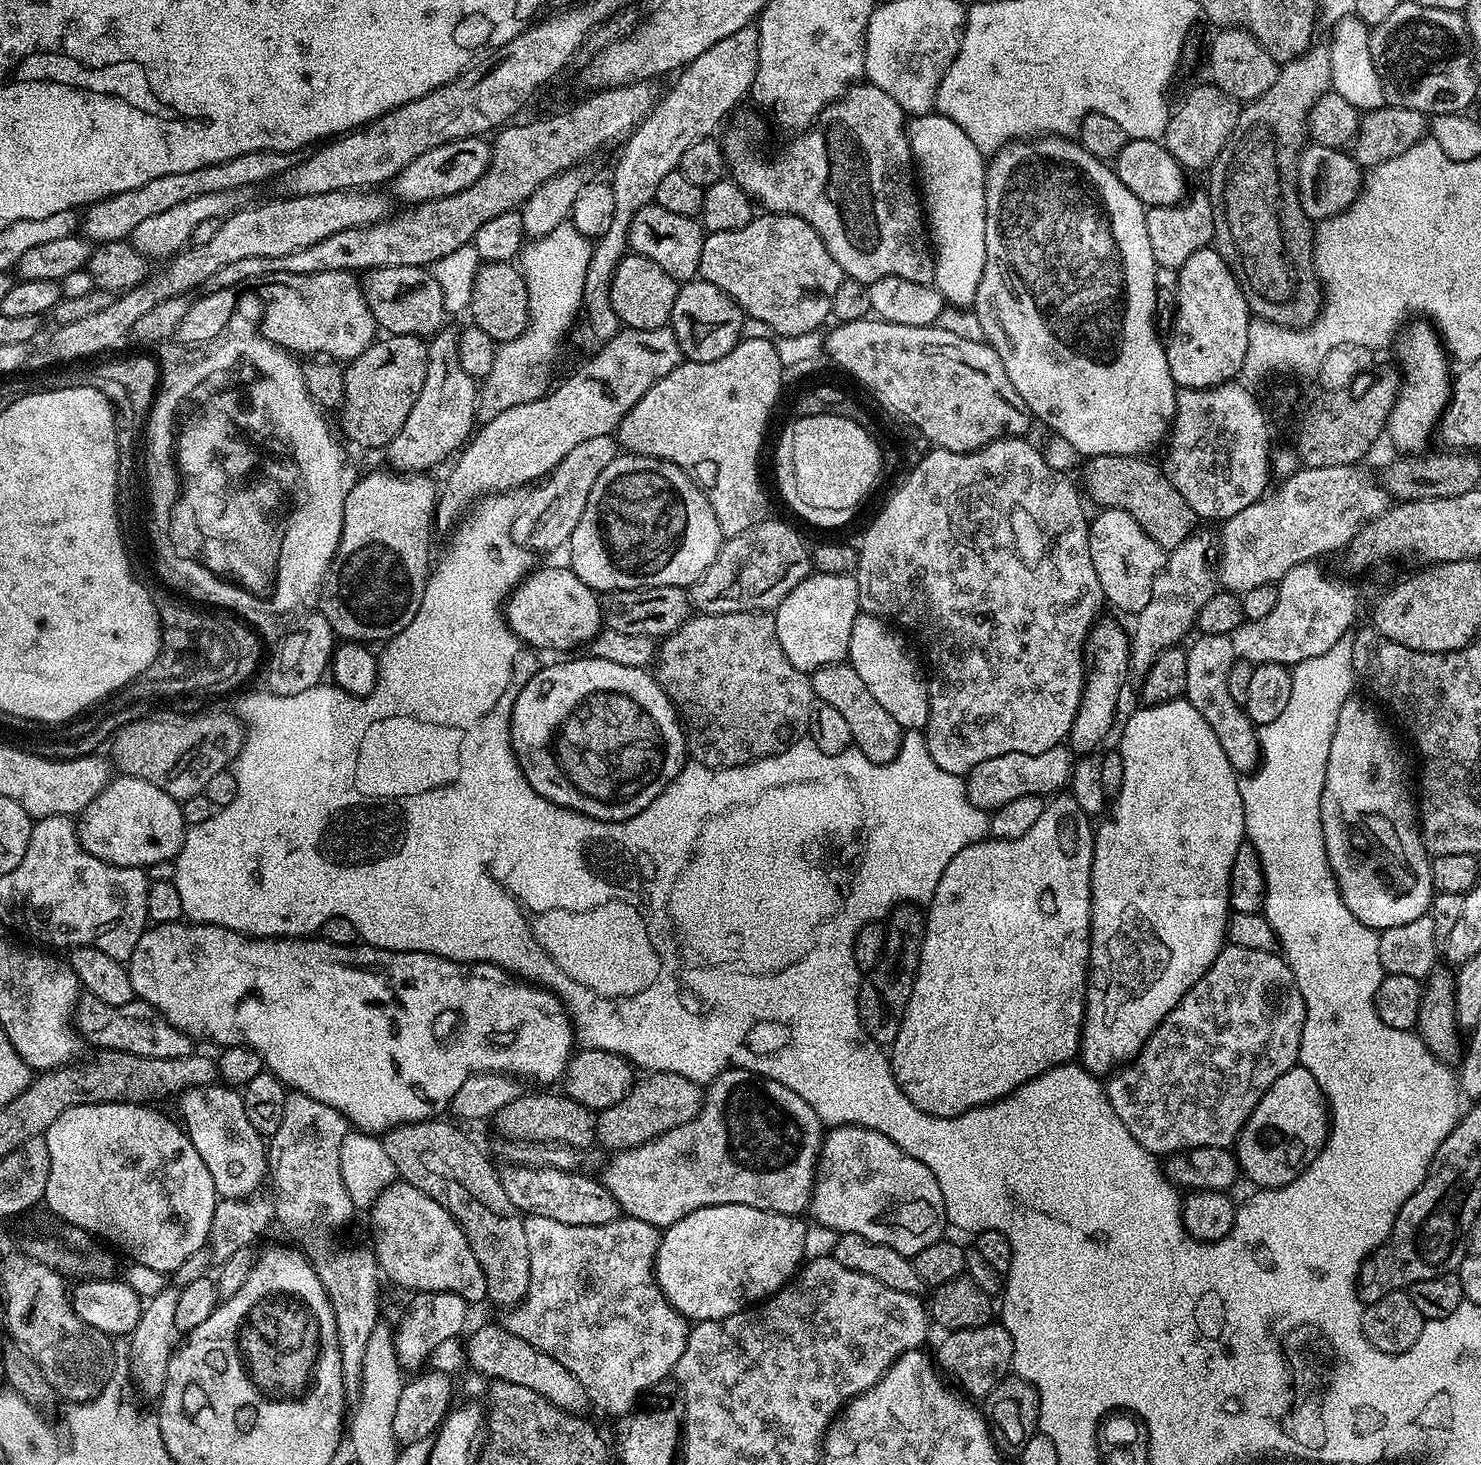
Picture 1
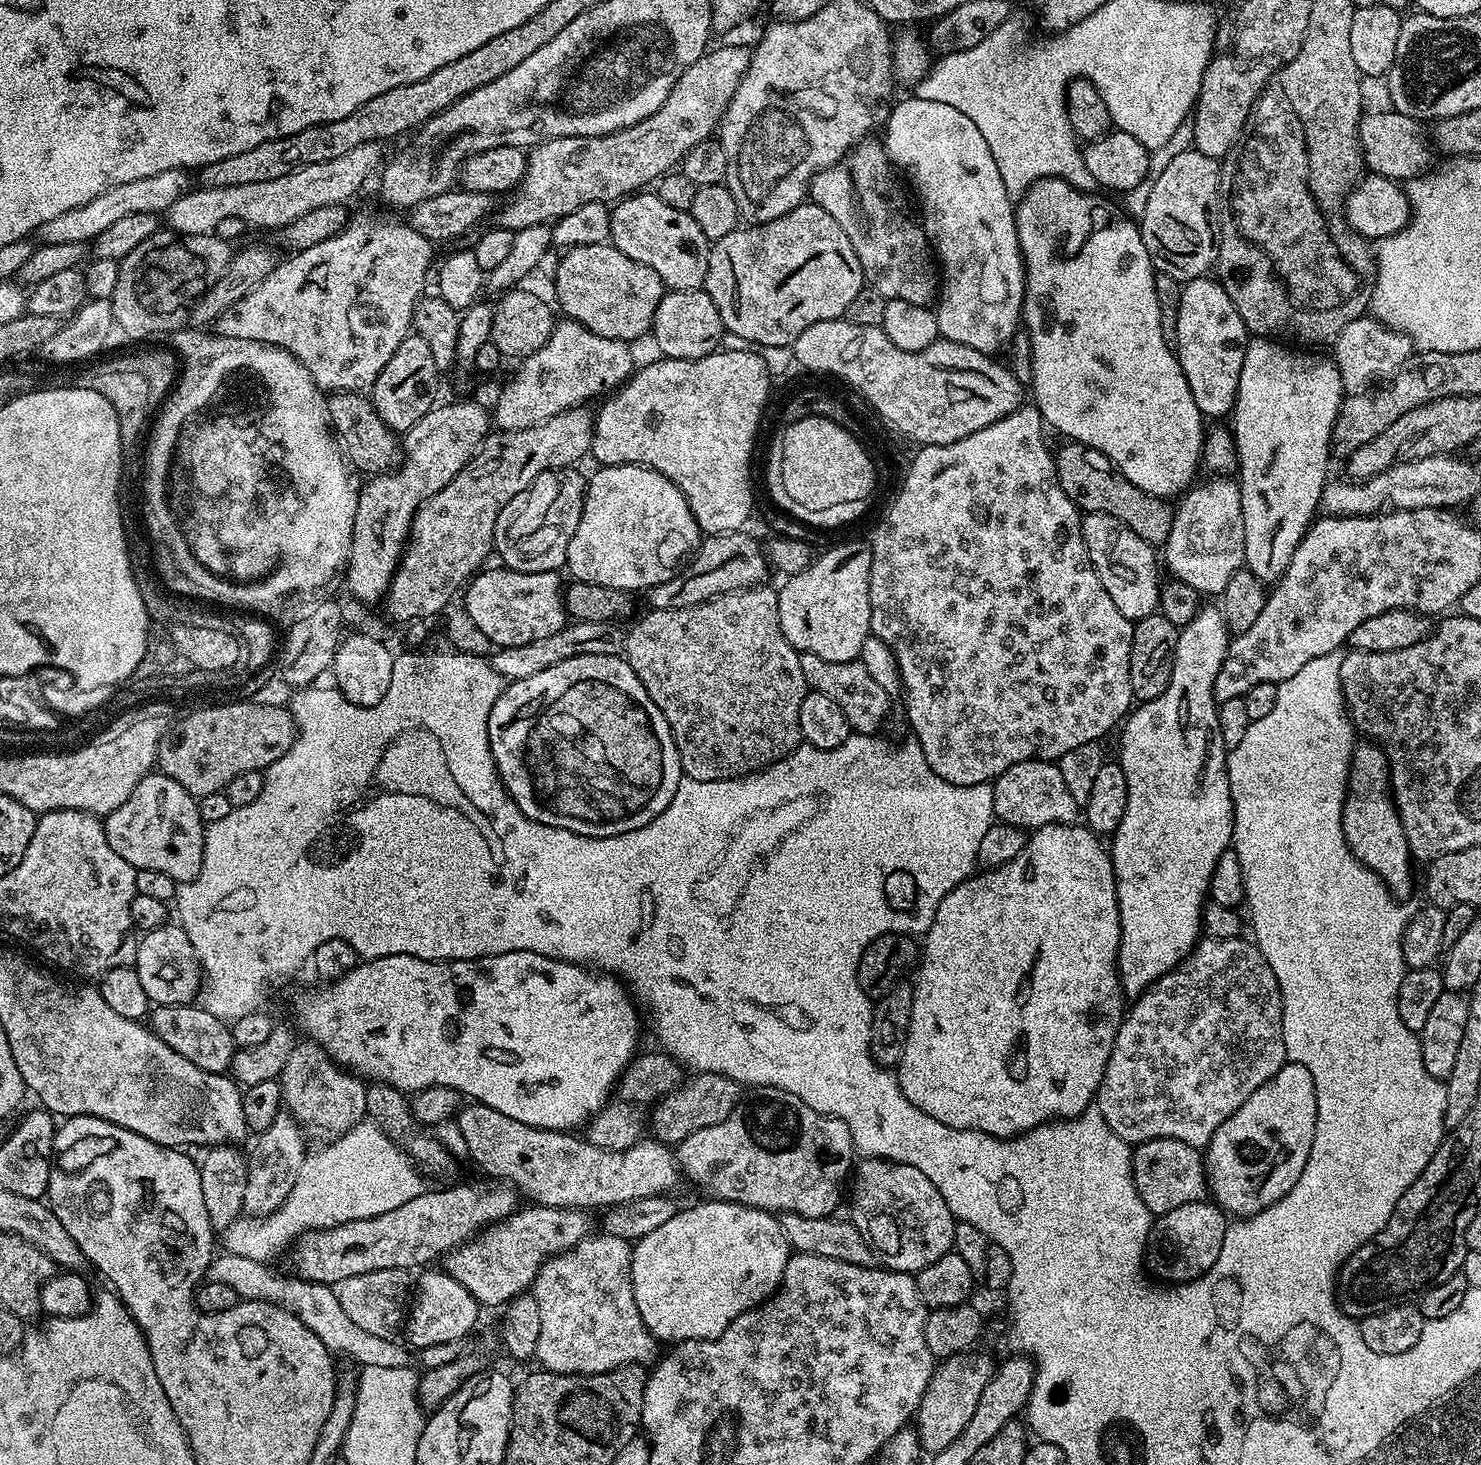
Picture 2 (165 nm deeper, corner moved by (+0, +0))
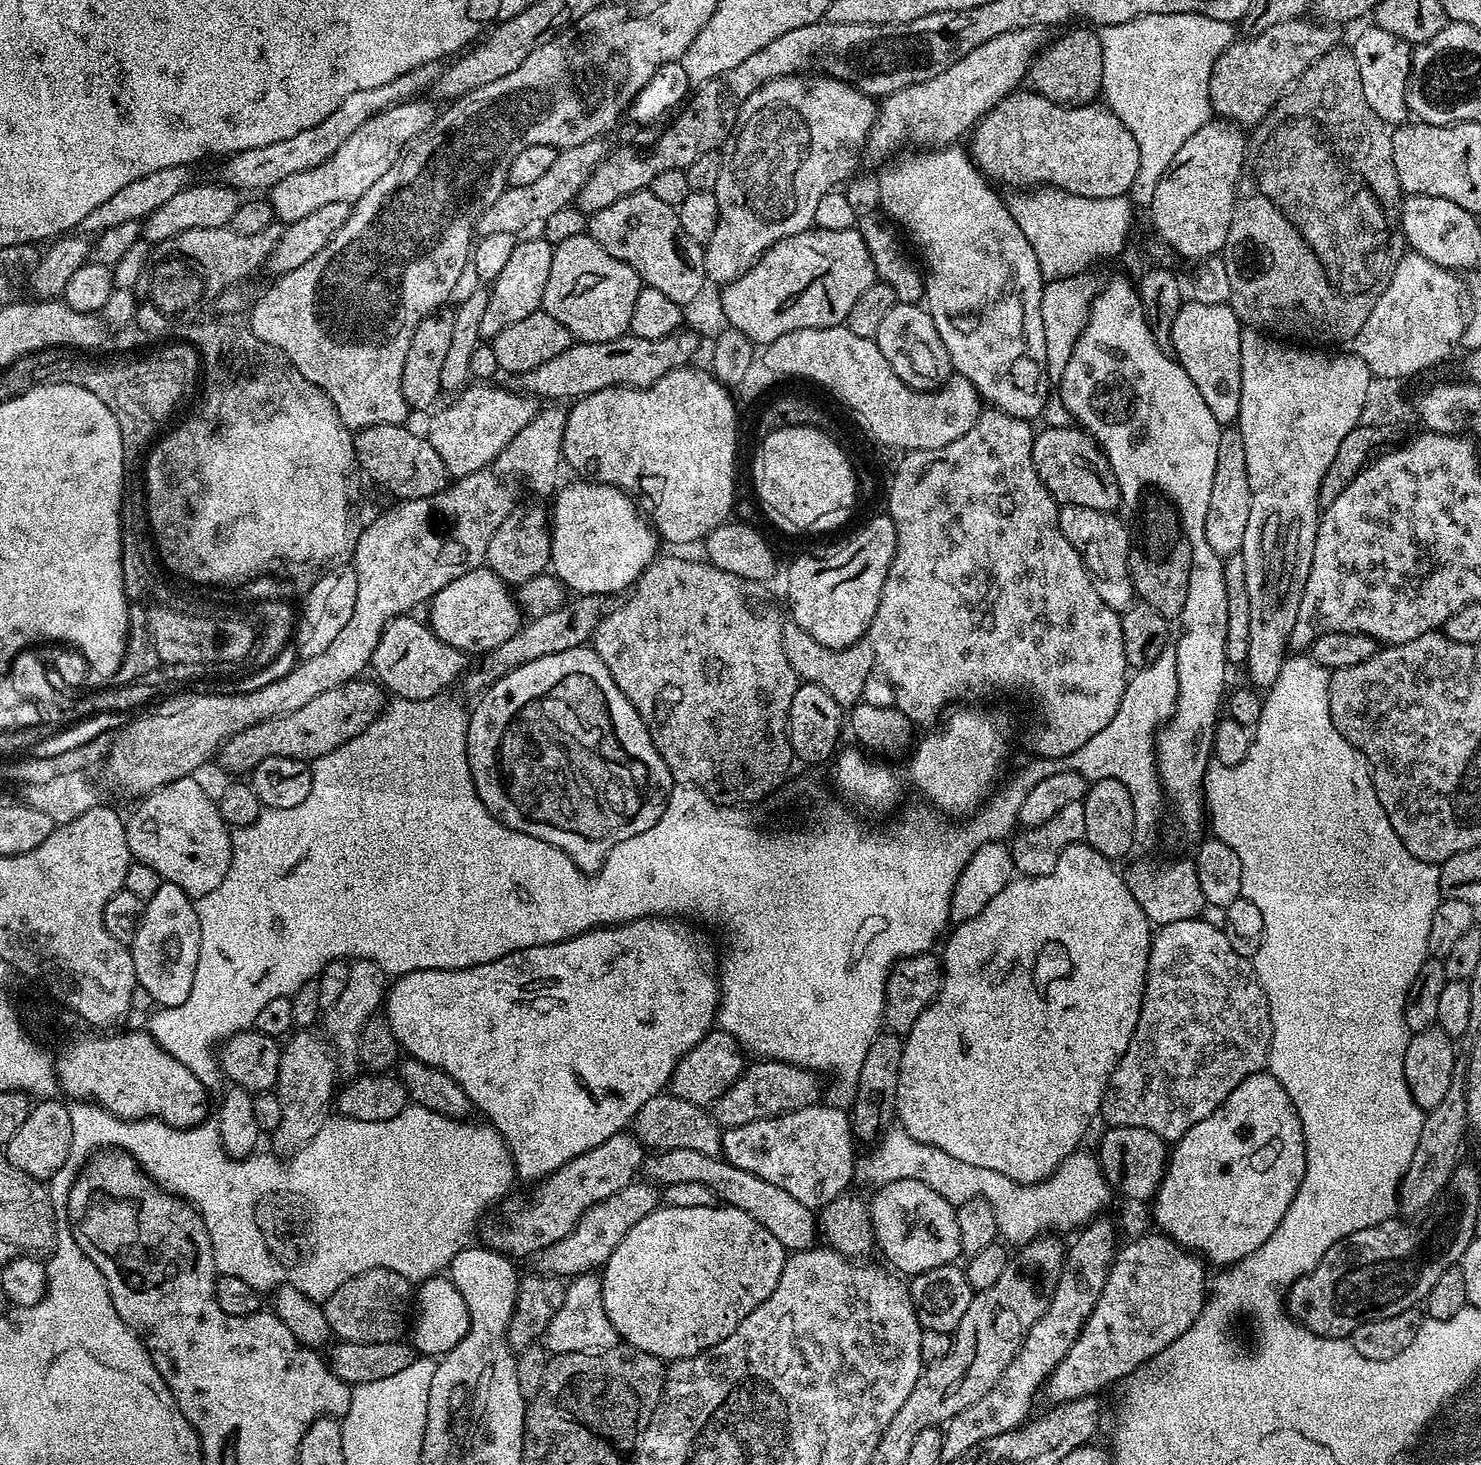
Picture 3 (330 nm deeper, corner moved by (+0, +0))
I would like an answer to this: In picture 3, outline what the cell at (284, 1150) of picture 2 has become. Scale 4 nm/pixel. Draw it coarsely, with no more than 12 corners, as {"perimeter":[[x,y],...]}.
{"perimeter":[[312,1030],[287,1037],[270,1134],[284,1158],[318,1134],[338,1064]]}

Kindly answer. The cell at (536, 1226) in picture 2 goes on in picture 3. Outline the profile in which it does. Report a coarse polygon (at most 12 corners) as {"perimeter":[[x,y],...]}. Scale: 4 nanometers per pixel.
{"perimeter":[[651,1182],[588,1208],[566,1238],[539,1249],[539,1271],[603,1269],[618,1242],[661,1207]]}

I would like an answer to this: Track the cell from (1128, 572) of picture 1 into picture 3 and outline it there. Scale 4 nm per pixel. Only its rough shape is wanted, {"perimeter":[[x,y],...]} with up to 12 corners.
{"perimeter":[[1066,504],[1062,534],[1102,602],[1134,603],[1128,532],[1111,512]]}

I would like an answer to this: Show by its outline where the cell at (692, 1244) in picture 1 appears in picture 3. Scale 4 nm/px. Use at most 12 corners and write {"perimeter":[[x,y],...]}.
{"perimeter":[[661,1206],[600,1276],[665,1362],[762,1306],[786,1250],[741,1208]]}

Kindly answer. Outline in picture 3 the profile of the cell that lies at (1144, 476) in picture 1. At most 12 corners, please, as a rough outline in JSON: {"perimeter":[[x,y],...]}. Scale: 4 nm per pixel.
{"perimeter":[[1079,426],[1032,437],[1034,470],[1061,505],[1115,513],[1118,478]]}

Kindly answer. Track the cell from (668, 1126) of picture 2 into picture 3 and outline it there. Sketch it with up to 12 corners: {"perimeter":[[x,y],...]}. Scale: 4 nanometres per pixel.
{"perimeter":[[749,1063],[710,1106],[721,1129],[807,1108],[817,1073]]}

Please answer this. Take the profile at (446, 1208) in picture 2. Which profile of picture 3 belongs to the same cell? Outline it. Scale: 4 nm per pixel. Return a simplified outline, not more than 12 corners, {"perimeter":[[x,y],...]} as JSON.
{"perimeter":[[631,1131],[578,1154],[529,1204],[482,1220],[483,1243],[533,1255],[643,1169]]}

